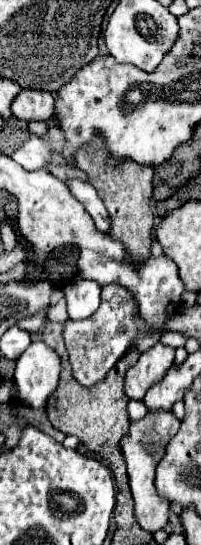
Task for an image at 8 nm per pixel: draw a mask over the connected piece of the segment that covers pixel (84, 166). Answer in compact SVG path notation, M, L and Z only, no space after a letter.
M95 138L91 144L77 152L77 168L87 172L89 182L95 186L99 198L111 214L111 230L109 234L125 242L129 258L145 260L151 254L151 238L153 238L153 212L149 208L153 196L153 170L147 166L137 166L133 160L127 160L115 166L113 158L101 144L101 138Z

